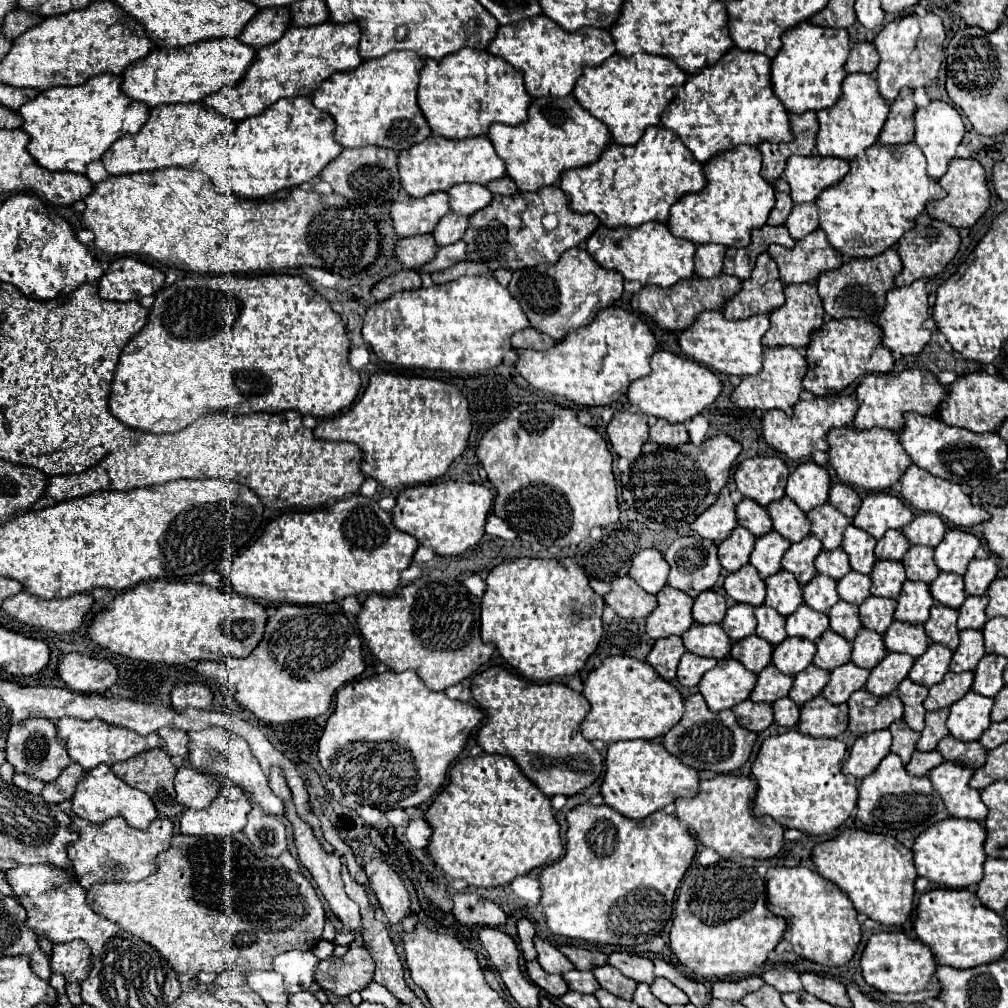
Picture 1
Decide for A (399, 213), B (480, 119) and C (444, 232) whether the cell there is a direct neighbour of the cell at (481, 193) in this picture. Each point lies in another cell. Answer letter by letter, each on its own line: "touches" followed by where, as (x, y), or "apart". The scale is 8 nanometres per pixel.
A: touches (449, 201)
B: apart
C: touches (460, 214)

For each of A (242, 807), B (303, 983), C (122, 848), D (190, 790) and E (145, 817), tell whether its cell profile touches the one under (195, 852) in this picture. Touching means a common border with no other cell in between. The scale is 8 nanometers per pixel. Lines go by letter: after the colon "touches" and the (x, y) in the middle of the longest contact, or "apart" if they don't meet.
A: touches (211, 835)
B: touches (287, 951)
C: touches (141, 879)
D: apart
E: apart

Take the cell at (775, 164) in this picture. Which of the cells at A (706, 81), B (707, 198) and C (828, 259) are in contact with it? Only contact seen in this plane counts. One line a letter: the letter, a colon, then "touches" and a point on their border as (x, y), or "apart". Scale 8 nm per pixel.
A: touches (768, 141)
B: touches (761, 168)
C: apart

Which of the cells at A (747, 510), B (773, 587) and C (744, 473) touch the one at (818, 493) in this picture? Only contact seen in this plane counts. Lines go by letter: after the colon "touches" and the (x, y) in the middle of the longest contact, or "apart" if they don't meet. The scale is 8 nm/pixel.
A: apart
B: apart
C: touches (785, 486)

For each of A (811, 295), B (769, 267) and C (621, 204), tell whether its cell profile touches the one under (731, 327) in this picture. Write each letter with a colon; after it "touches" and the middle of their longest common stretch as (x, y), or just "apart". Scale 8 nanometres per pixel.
A: touches (767, 331)
B: touches (741, 319)
C: apart

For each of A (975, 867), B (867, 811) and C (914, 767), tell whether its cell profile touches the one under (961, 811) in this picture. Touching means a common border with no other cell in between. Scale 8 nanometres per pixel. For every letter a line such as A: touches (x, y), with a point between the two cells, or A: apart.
A: touches (967, 818)
B: touches (937, 791)
C: touches (935, 767)

